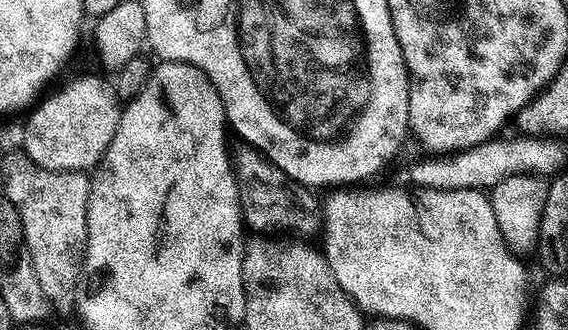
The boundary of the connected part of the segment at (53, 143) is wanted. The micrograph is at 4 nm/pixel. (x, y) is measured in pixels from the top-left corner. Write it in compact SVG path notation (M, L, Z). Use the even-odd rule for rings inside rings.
M87 75L84 79L75 79L59 93L53 94L28 117L27 124L23 127L22 154L50 171L86 172L88 169L94 169L103 158L105 149L109 149L109 141L113 141L113 133L117 133L120 110L121 103L116 99L114 90L108 84L106 87L97 76Z

